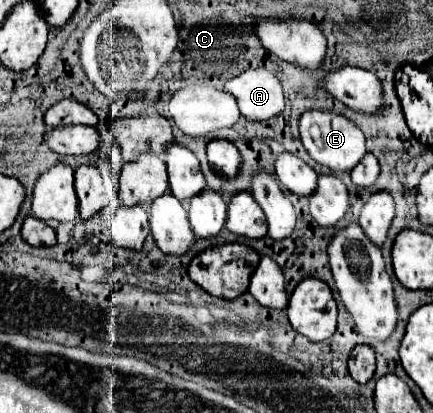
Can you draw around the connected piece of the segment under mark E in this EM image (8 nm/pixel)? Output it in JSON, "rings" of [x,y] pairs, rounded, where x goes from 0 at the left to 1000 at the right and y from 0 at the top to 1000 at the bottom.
{"rings":[[[714,266],[695,276],[691,291],[691,320],[695,320],[695,344],[714,378],[741,397],[755,402],[760,412],[797,412],[806,416],[848,368],[843,358],[843,329],[838,320],[797,281],[751,271],[751,266]]]}

